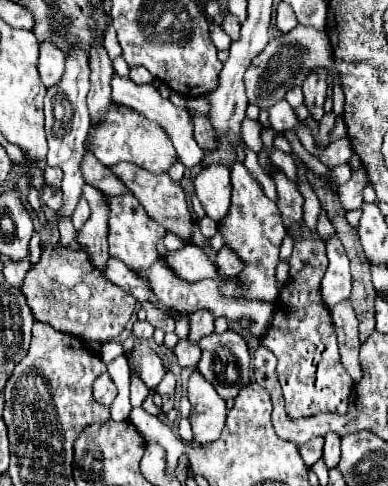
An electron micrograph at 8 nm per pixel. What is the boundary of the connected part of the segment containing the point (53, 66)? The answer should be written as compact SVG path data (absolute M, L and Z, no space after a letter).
M40 42L40 56L38 56L38 72L40 80L46 88L58 84L62 72L64 72L64 52L58 50L52 42Z

